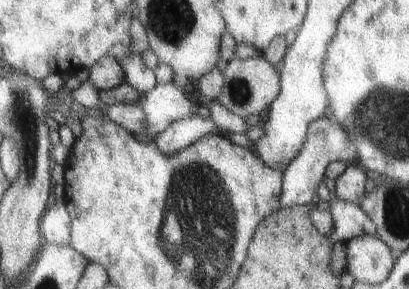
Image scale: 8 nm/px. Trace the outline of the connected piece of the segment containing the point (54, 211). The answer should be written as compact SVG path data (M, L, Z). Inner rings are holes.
M66 203L55 204L47 209L42 220L42 236L44 240L56 245L71 246L72 244L72 218Z

